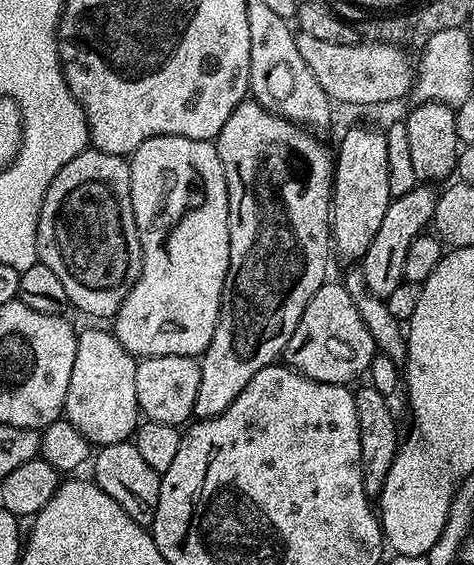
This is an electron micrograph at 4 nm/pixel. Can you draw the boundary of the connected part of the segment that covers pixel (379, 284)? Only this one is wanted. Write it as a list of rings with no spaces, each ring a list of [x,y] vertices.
[[[419,185],[408,193],[391,198],[388,213],[384,213],[384,221],[381,222],[376,237],[372,237],[372,245],[368,245],[368,249],[362,254],[360,270],[364,281],[371,293],[381,299],[386,300],[404,282],[404,257],[408,255],[412,241],[416,241],[416,237],[427,230],[428,224],[434,218],[439,197],[439,192],[434,190],[433,186]]]

